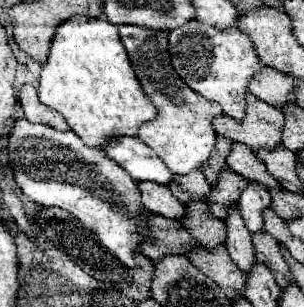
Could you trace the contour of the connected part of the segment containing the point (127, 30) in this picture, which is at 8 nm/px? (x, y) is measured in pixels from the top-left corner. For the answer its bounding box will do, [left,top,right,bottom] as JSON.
[120,27,222,173]

